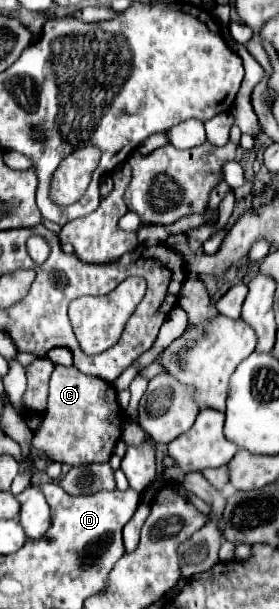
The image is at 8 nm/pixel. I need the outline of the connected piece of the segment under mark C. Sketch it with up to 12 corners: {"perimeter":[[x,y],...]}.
{"perimeter":[[55,366],[31,446],[69,466],[109,462],[115,388]]}

